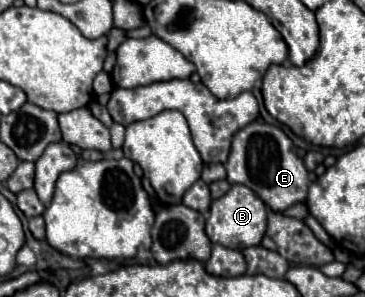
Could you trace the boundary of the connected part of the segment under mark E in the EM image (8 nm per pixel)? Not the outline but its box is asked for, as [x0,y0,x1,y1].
[224,122,310,212]

